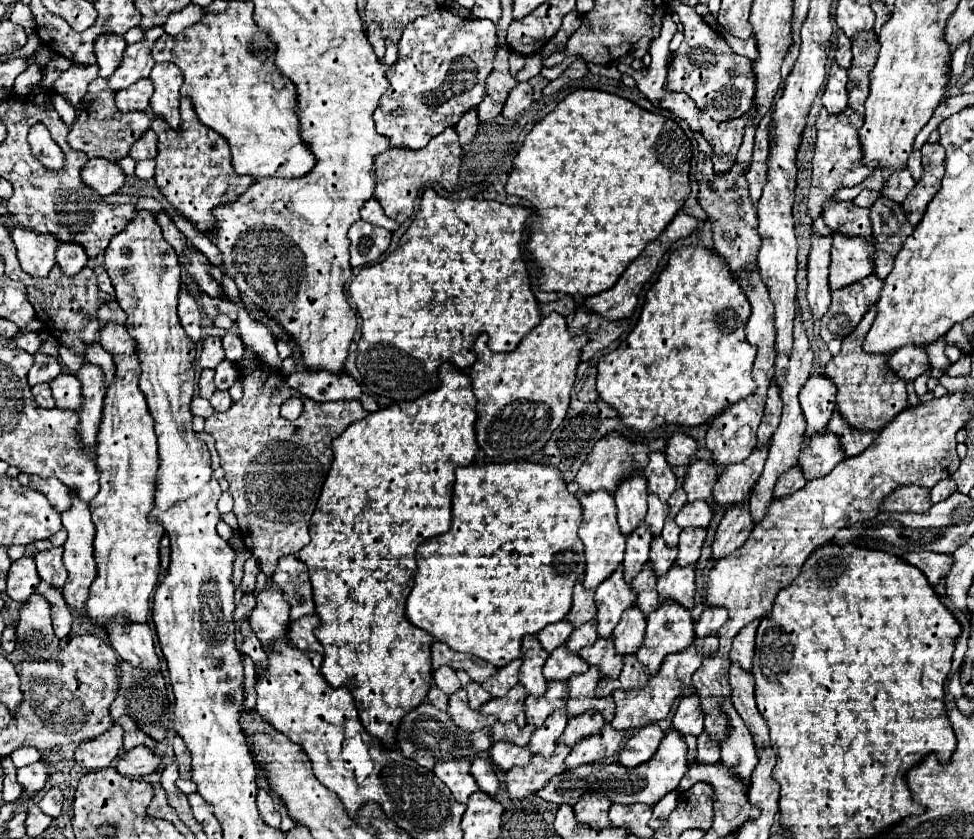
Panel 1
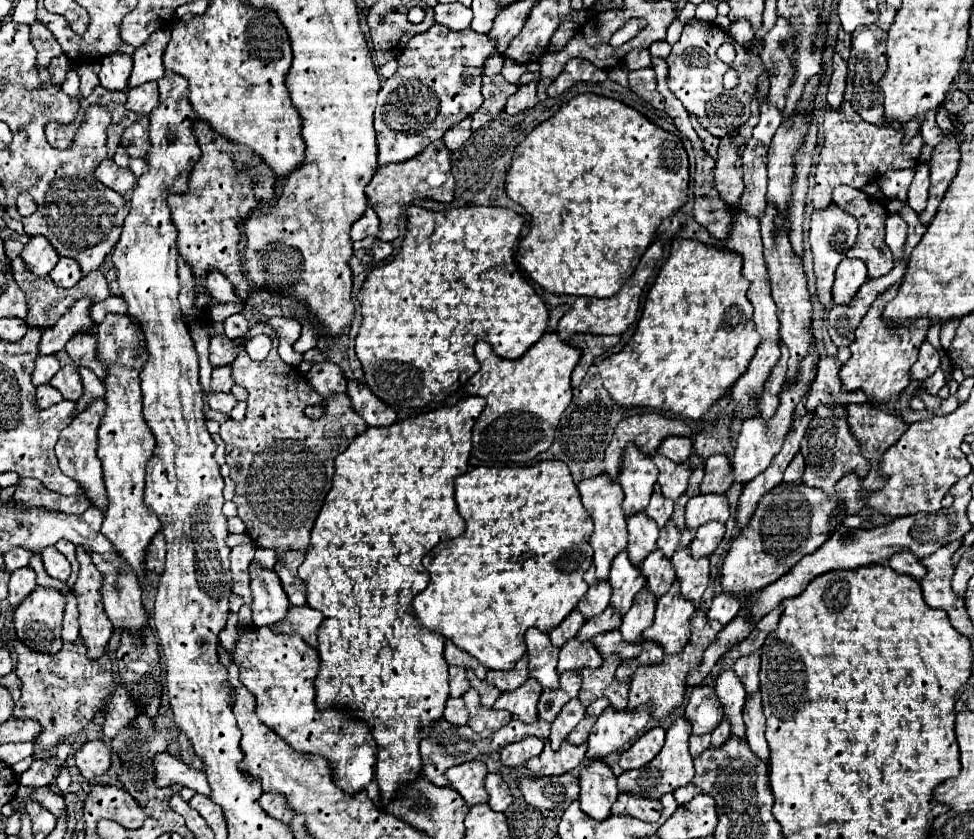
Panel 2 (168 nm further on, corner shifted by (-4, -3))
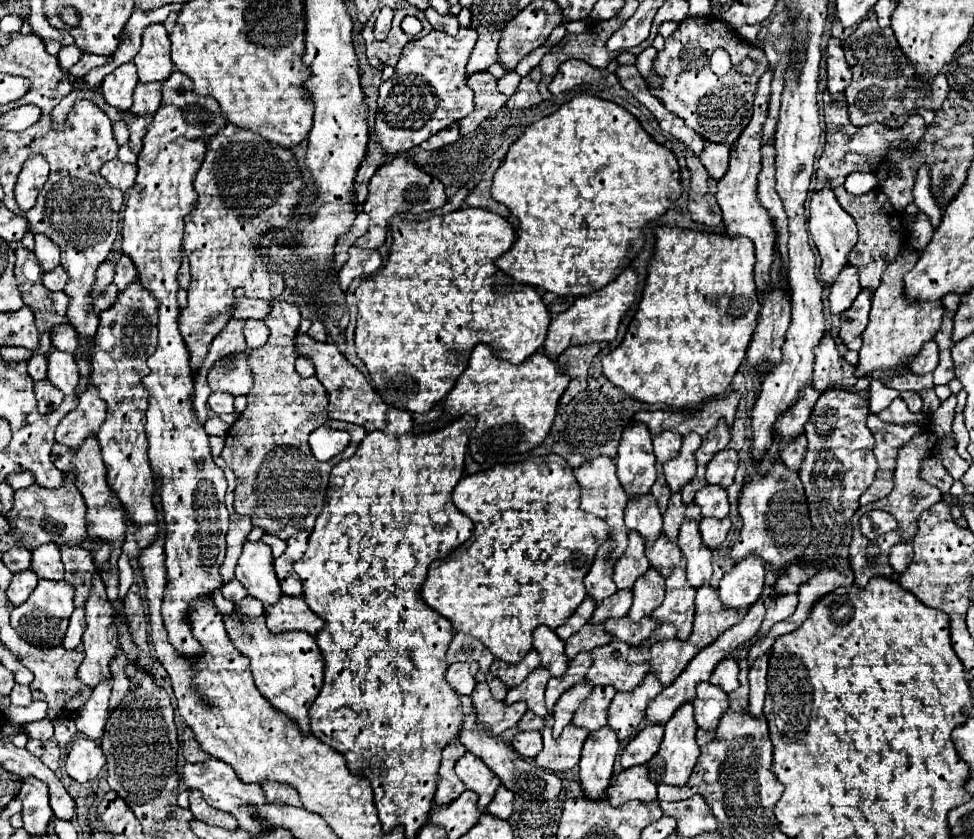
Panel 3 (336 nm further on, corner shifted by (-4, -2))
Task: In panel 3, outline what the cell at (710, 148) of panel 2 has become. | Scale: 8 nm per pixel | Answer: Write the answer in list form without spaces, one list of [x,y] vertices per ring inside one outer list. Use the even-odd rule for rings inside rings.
[[[705,141],[703,153],[701,153],[701,163],[705,165],[705,169],[711,173],[713,179],[721,179],[723,173],[727,171],[727,163],[729,163],[729,147],[725,145],[715,145],[711,141]]]

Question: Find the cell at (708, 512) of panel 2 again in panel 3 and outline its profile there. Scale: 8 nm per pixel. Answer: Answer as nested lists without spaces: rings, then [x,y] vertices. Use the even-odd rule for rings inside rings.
[[[707,485],[695,495],[695,505],[701,507],[703,517],[713,517],[713,519],[725,519],[729,515],[729,499],[727,491],[719,489],[715,485]]]

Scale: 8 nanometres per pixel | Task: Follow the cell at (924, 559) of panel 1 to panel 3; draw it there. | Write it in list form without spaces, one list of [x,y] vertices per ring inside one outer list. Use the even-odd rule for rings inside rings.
[[[897,543],[889,553],[889,563],[897,573],[903,573],[903,569],[909,567],[913,559],[913,545],[911,543]]]

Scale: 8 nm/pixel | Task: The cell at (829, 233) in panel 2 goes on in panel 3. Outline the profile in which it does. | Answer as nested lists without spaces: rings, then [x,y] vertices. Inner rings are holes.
[[[827,185],[821,191],[815,191],[815,195],[811,197],[811,205],[809,205],[809,233],[819,249],[821,255],[821,279],[827,285],[835,283],[837,273],[847,265],[847,253],[855,247],[857,241],[857,225],[853,221],[853,217],[839,205],[839,201],[833,195],[833,189]]]

